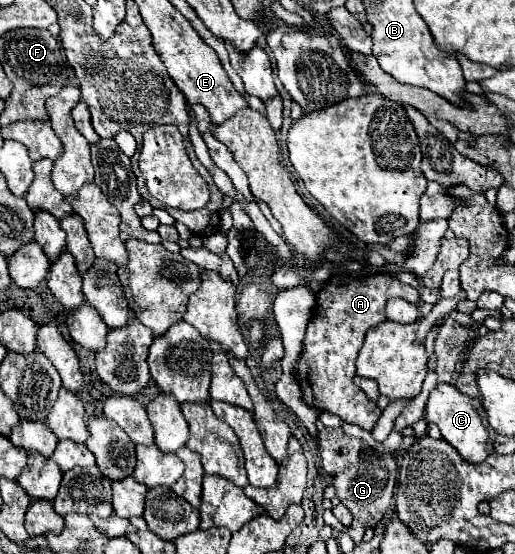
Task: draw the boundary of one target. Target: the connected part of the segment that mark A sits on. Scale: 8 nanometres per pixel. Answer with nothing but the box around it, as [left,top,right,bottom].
[294,273,420,431]

